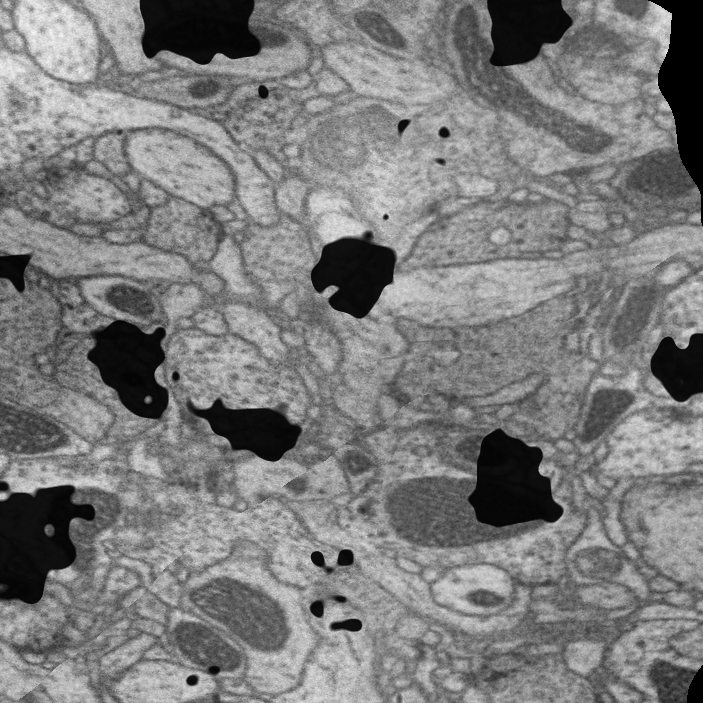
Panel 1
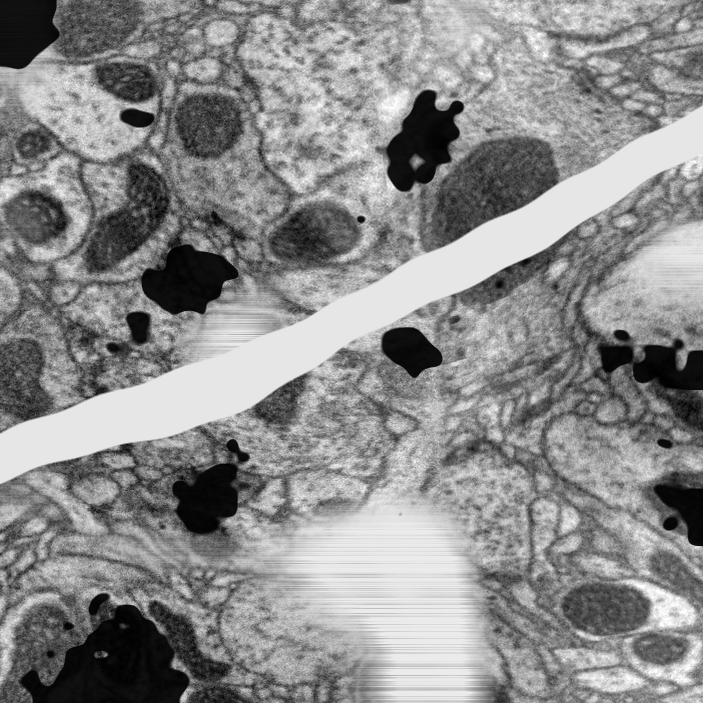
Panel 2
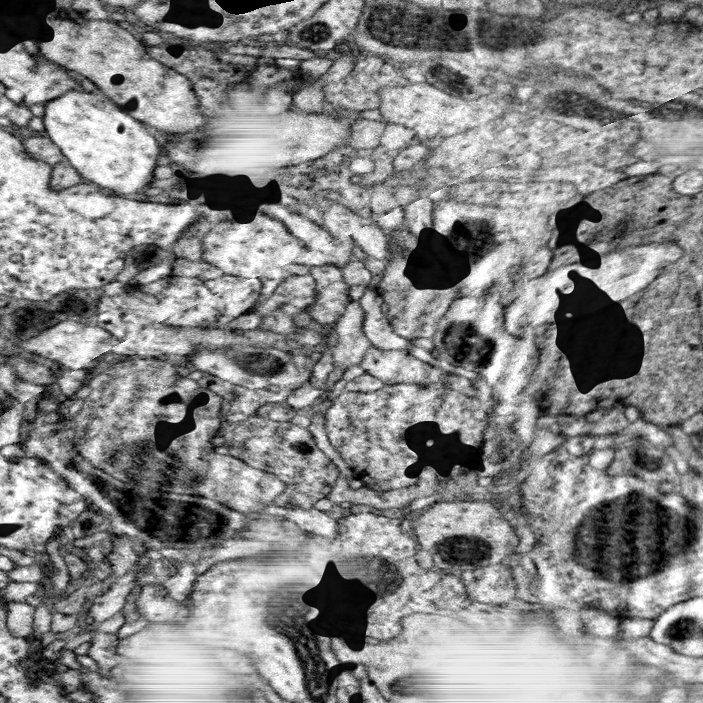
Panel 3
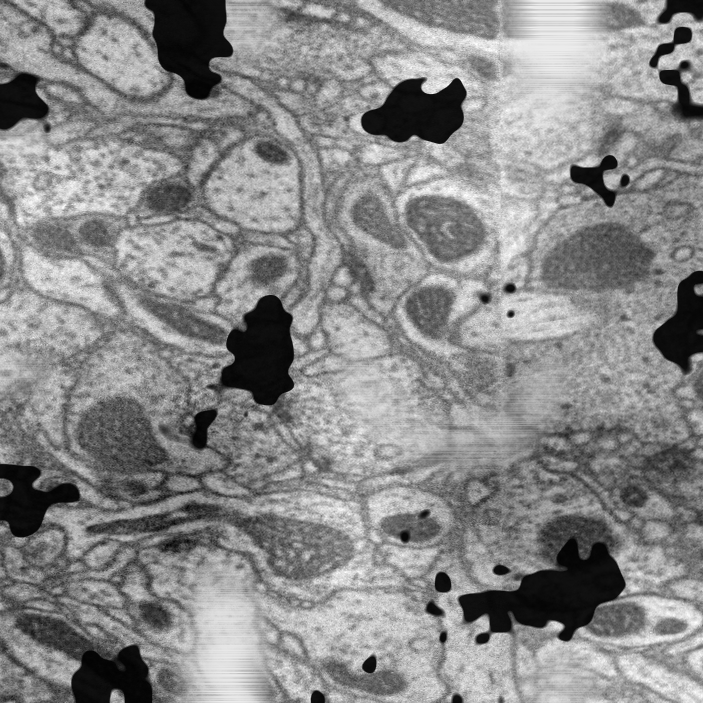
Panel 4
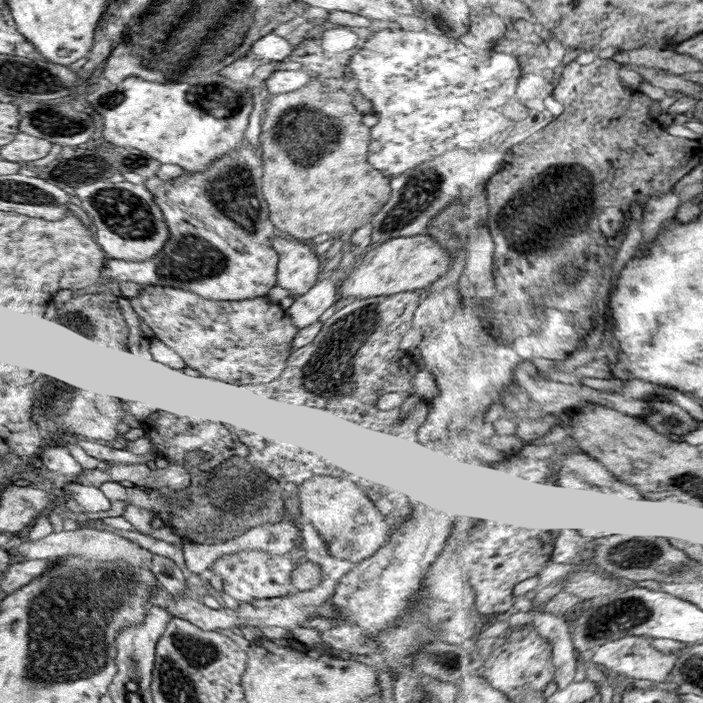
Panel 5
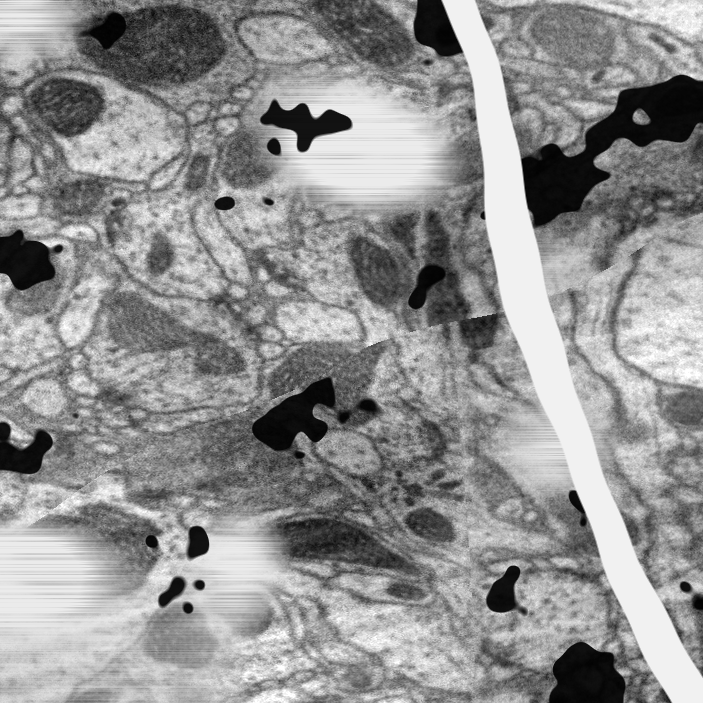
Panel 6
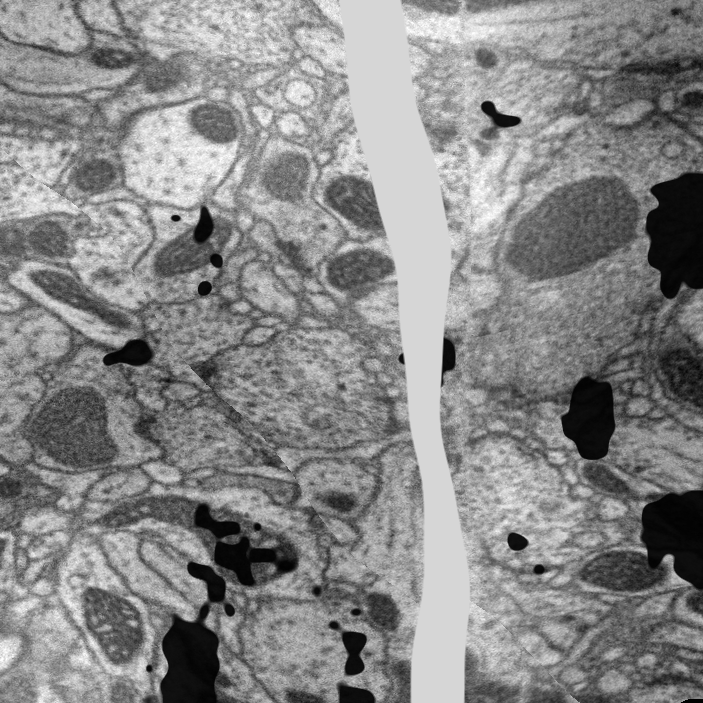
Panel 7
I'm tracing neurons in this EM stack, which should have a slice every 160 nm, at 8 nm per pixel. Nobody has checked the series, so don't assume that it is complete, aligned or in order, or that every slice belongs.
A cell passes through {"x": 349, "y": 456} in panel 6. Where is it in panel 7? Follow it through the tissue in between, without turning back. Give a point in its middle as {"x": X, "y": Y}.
{"x": 340, "y": 488}

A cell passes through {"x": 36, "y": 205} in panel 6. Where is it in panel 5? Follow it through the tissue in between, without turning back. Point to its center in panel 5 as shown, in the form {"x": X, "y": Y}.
{"x": 0, "y": 168}

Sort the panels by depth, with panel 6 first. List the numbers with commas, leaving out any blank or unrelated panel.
6, 5, 2, 7, 4, 3, 1

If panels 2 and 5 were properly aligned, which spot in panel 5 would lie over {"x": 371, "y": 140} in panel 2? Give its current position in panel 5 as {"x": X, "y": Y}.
{"x": 470, "y": 149}

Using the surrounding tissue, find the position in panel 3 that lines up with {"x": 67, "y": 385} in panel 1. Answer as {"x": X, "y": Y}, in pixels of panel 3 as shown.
{"x": 235, "y": 466}

